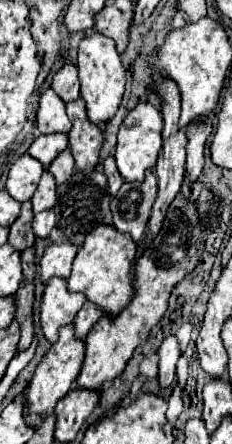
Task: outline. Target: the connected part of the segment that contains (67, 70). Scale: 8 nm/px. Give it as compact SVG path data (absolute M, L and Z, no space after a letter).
M65 63L53 77L51 89L65 101L75 101L79 97L79 83L77 83L77 67Z

